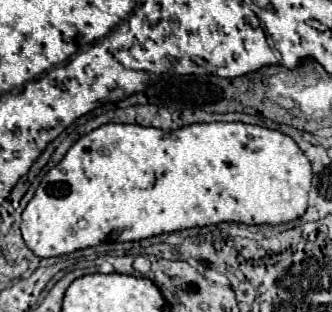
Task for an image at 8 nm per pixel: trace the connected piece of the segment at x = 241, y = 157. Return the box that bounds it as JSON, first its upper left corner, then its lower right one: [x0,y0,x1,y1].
[22,122,312,258]

